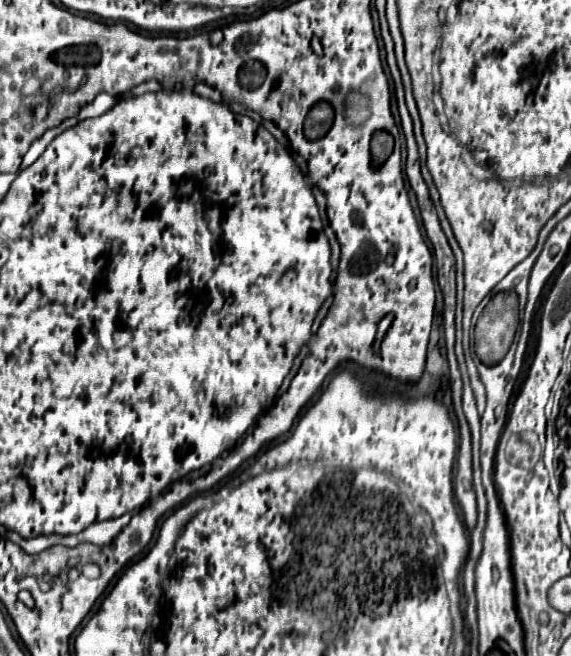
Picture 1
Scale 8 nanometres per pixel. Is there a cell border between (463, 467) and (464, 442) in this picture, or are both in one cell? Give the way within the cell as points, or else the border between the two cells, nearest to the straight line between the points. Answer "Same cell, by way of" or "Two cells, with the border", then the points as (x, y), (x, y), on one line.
Same cell, by way of (464, 455)

